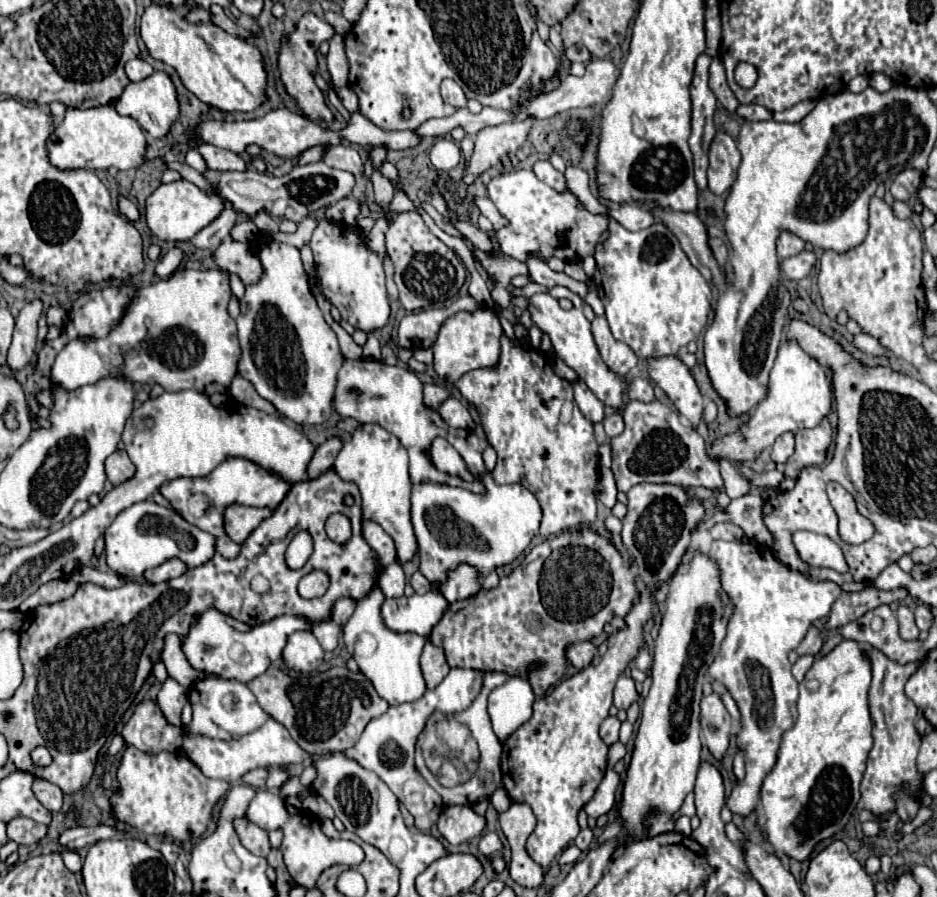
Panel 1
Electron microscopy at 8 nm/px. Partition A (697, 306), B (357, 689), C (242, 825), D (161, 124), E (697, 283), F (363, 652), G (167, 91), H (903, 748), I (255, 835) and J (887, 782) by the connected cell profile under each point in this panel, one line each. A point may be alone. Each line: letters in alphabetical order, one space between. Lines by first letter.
A E
B
C I
D G
F
H J

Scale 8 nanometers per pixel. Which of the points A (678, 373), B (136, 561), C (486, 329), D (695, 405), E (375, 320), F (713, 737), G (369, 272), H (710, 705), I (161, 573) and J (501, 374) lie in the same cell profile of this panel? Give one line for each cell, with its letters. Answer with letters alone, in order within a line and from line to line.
A D
B
C
E G
F H
I
J

